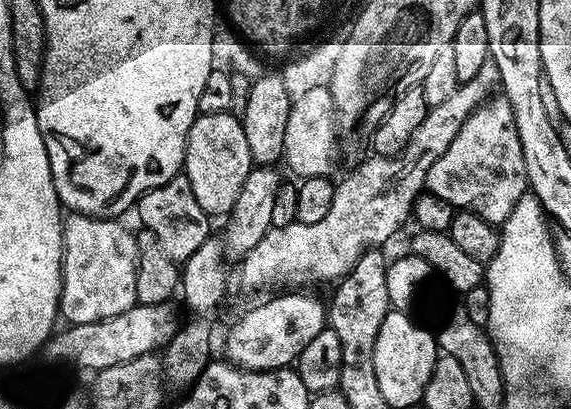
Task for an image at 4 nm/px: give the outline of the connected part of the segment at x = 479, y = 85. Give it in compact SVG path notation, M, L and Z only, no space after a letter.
M489 62L481 66L481 70L477 70L473 79L460 83L453 98L448 98L441 102L441 106L430 109L425 122L421 122L421 126L413 132L413 138L409 138L409 142L398 156L368 155L368 160L356 172L345 177L343 181L340 179L335 185L333 206L329 206L325 218L308 224L296 222L280 228L271 227L265 238L261 238L261 242L257 242L257 246L253 246L253 250L242 257L244 286L251 292L270 293L272 290L299 288L303 286L301 284L313 284L317 280L331 280L330 282L342 280L349 270L353 270L353 266L367 249L383 246L386 240L393 239L402 230L406 220L412 219L411 207L424 191L429 168L433 166L433 162L437 162L437 158L441 158L441 154L445 154L445 150L449 150L449 144L453 142L453 138L457 138L461 126L465 126L467 117L480 107L496 88L497 71L494 63Z

